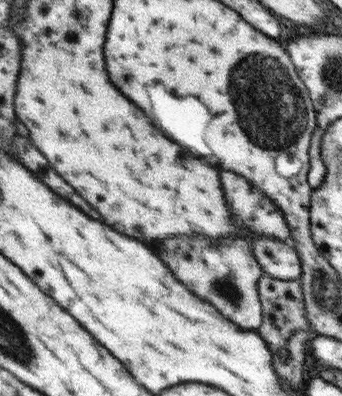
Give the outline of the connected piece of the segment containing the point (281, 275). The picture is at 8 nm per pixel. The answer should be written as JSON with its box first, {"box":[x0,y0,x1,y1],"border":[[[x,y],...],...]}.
{"box":[252,237,302,280],"border":[[[255,237],[252,240],[252,253],[256,262],[263,267],[265,274],[276,279],[298,280],[301,274],[302,262],[300,254],[283,244],[281,239],[271,237]]]}

